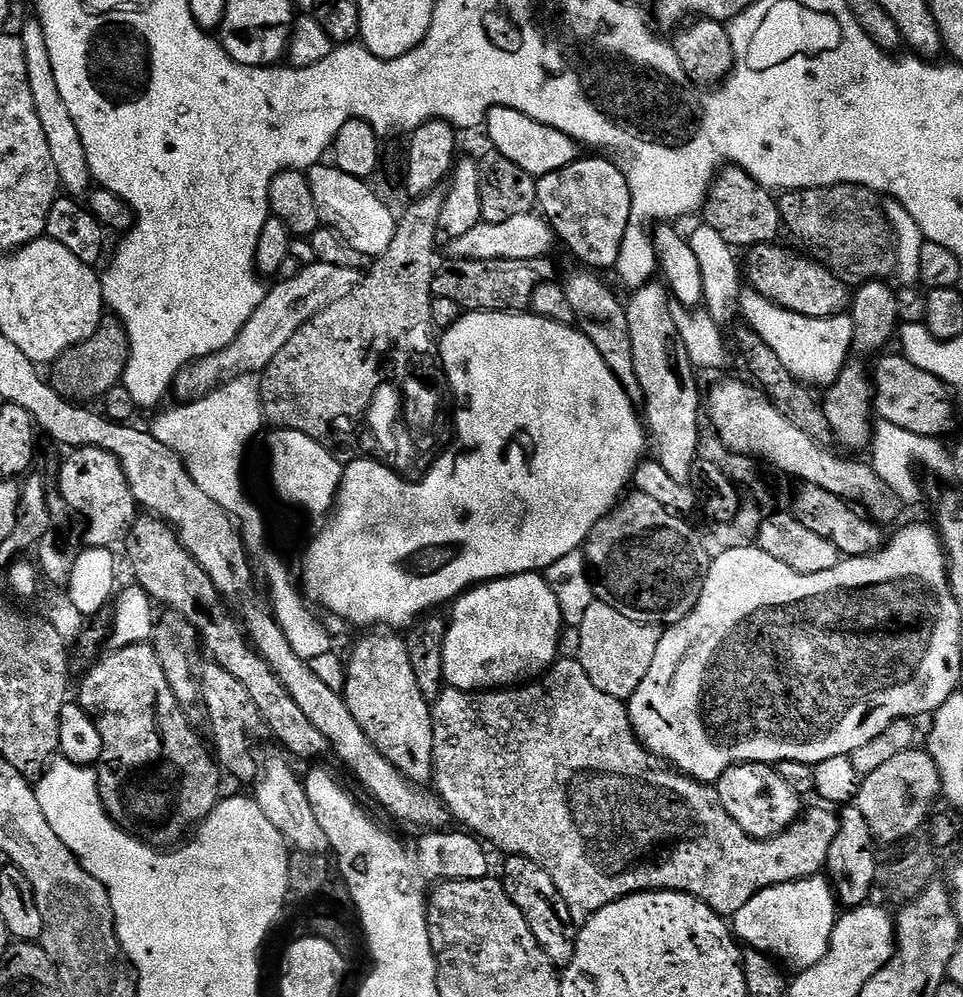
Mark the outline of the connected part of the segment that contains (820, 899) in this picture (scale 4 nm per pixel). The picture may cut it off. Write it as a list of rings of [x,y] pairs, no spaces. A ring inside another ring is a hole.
[[[820,874],[807,876],[805,880],[767,888],[750,898],[735,914],[734,932],[745,945],[757,948],[757,953],[771,956],[781,965],[789,964],[802,973],[826,958],[838,919],[836,908],[838,901],[831,883]]]

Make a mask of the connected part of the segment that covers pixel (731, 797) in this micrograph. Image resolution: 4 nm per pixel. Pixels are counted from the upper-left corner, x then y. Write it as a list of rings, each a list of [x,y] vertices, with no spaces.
[[[736,764],[720,775],[714,787],[726,814],[742,826],[747,836],[756,840],[769,840],[777,836],[802,815],[801,793],[795,792],[771,764]]]

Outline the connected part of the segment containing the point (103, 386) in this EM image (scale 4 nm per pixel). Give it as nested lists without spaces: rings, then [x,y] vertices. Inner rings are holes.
[[[106,316],[103,320],[100,321],[100,326],[98,330],[95,331],[95,334],[92,335],[89,339],[83,340],[82,343],[79,343],[78,346],[71,347],[70,350],[64,351],[56,361],[53,361],[50,366],[51,374],[48,374],[49,384],[61,397],[64,399],[71,400],[73,402],[92,402],[88,400],[92,400],[96,398],[96,400],[101,399],[106,393],[109,392],[110,389],[117,387],[121,380],[123,379],[125,368],[128,365],[128,360],[131,356],[131,352],[129,350],[129,336],[126,334],[126,330],[124,328],[124,324],[121,323],[119,319],[113,316]]]

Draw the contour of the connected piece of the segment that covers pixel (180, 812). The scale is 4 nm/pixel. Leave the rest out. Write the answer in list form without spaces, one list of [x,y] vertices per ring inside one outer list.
[[[151,643],[105,651],[88,670],[80,684],[78,703],[98,726],[98,734],[102,734],[102,758],[94,771],[104,809],[119,828],[131,832],[145,844],[161,850],[171,849],[179,845],[220,803],[222,769],[209,745],[207,748],[203,738],[192,729],[189,713],[174,696]]]

